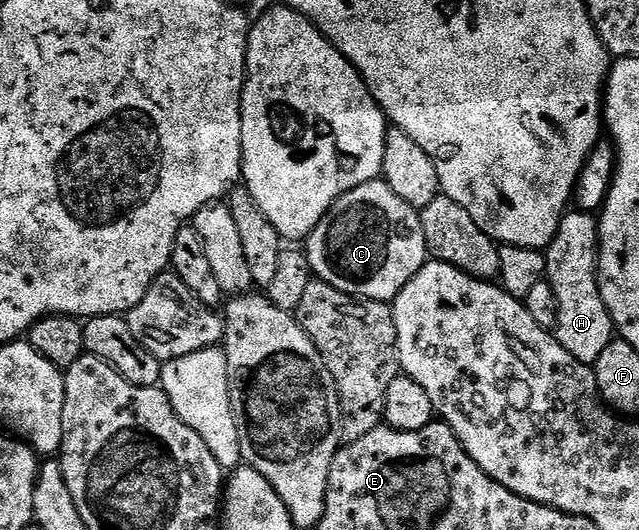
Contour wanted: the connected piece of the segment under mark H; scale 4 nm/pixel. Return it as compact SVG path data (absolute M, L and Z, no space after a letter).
M576 210L566 211L559 222L559 230L555 238L549 243L549 247L544 249L545 254L545 274L549 284L555 290L555 298L559 298L559 322L555 329L557 341L579 362L587 365L594 365L607 350L607 346L615 338L613 319L599 294L597 285L597 226L599 220L592 212L578 212Z

